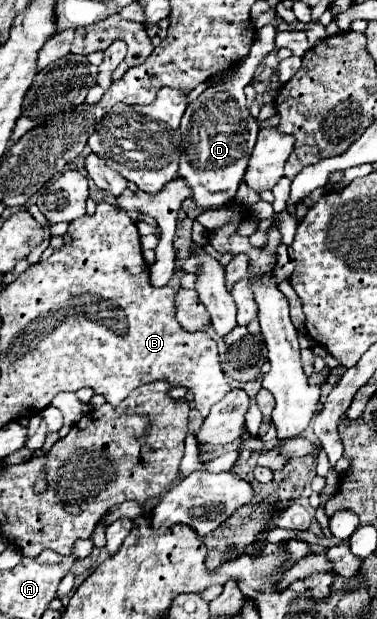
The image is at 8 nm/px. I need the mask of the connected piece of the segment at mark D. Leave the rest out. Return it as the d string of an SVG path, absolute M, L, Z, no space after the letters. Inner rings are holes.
M272 23L262 26L256 34L250 54L236 64L232 80L220 86L206 88L196 100L192 100L182 116L182 140L180 140L180 176L192 188L192 200L200 210L220 208L234 200L238 184L246 172L248 158L256 144L258 124L250 116L246 106L244 86L250 84L262 58L274 50L276 26Z

